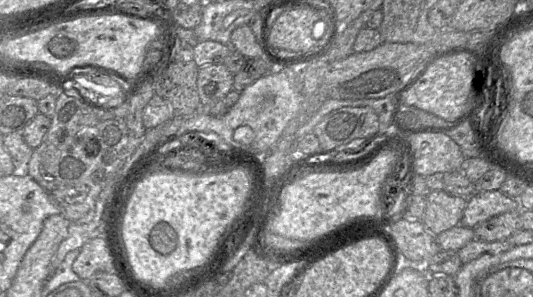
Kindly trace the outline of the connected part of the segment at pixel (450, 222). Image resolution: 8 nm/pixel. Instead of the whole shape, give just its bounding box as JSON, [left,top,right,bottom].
[422,190,467,236]

